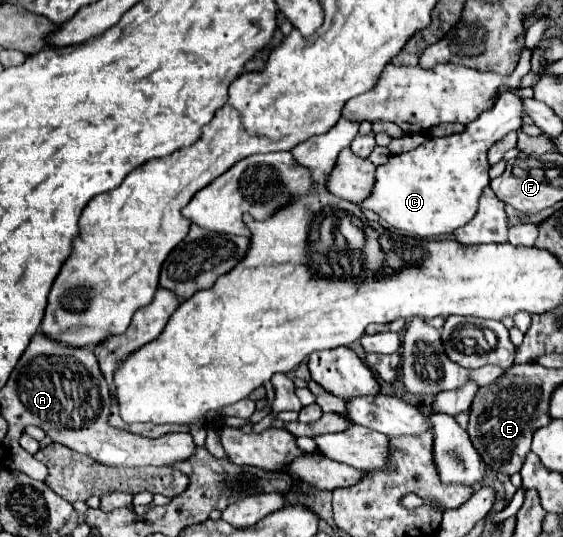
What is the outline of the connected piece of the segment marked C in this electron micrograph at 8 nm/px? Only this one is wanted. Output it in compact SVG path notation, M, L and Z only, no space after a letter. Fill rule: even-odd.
M502 92L494 108L478 116L474 124L468 124L466 132L446 138L428 138L418 148L396 154L388 164L378 166L374 192L360 208L374 210L380 216L380 223L393 233L425 240L452 234L476 214L478 198L484 186L490 184L490 164L486 158L490 146L508 132L518 130L522 116L522 100L512 92Z

